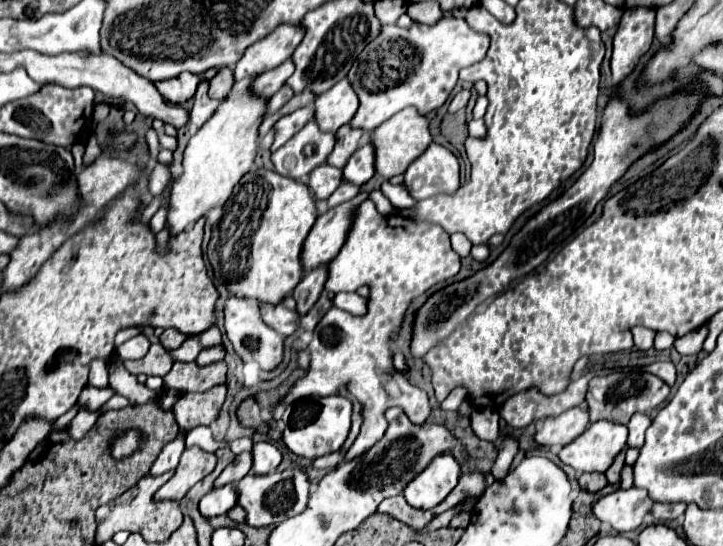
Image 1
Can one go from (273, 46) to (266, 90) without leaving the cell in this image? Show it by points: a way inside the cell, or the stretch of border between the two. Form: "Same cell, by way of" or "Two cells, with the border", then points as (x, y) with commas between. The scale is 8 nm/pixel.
Two cells, with the border (254, 77), (264, 74), (267, 70), (272, 70), (273, 68), (280, 66), (283, 62), (285, 62), (285, 60), (291, 60)

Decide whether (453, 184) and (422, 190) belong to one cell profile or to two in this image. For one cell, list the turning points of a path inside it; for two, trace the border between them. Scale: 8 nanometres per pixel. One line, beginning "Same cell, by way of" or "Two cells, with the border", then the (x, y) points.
Same cell, by way of (437, 189)

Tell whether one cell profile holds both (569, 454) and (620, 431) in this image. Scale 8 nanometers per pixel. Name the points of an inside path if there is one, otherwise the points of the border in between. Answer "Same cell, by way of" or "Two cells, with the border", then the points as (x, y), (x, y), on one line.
Same cell, by way of (611, 446)

